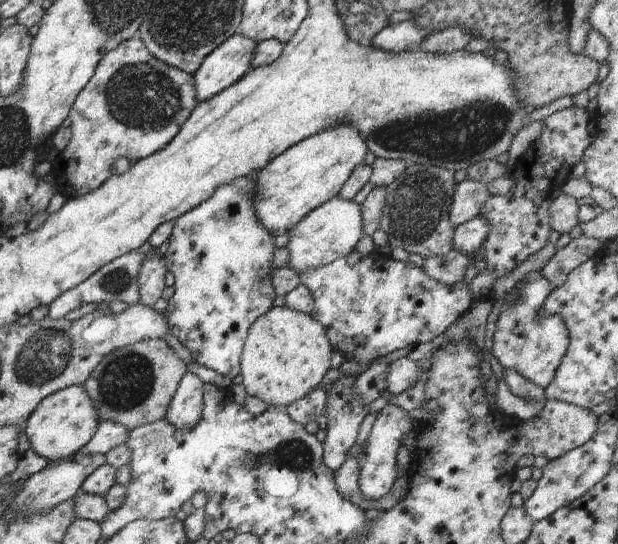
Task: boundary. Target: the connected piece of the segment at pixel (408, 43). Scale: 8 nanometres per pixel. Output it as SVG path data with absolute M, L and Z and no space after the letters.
M411 20L401 23L394 23L385 26L372 40L374 48L399 53L408 51L424 40L429 35L425 29L418 28Z

